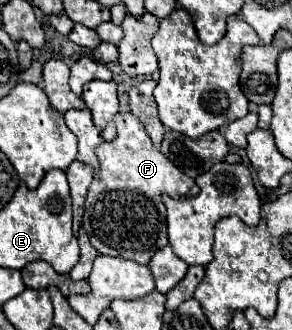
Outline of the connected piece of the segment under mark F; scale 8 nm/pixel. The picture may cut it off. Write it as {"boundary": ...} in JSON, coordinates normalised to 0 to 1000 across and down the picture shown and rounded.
{"boundary":[[[404,339],[390,352],[404,412],[384,430],[342,430],[329,442],[329,473],[342,485],[342,509],[322,527],[322,545],[308,558],[295,624],[288,624],[288,661],[281,691],[308,715],[308,739],[363,776],[411,776],[445,782],[473,800],[507,800],[534,758],[575,745],[575,709],[568,709],[568,624],[555,618],[555,588],[575,588],[589,600],[603,594],[644,594],[671,570],[664,539],[644,539],[644,527],[616,521],[507,418],[486,370],[445,345],[445,339]]]}

